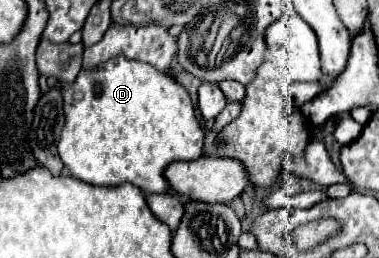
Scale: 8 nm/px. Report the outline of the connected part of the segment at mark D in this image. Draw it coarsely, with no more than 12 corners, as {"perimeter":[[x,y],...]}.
{"perimeter":[[118,56],[60,82],[58,152],[94,186],[164,194],[202,156],[188,90]]}

